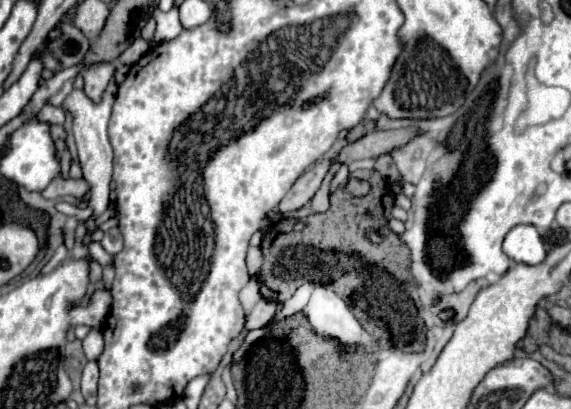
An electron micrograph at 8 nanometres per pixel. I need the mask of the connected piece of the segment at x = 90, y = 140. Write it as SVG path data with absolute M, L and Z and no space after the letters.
M112 82L110 84L110 90L104 92L102 100L100 102L92 102L84 90L72 90L64 102L62 102L62 110L66 110L70 116L72 116L72 134L76 138L76 146L78 146L78 158L80 158L80 166L82 166L82 172L84 172L84 180L90 184L90 202L88 206L94 210L94 216L86 222L88 226L88 232L96 230L96 222L94 218L100 216L102 212L106 212L110 200L108 200L108 194L110 194L110 180L112 180L112 146L110 146L110 140L108 140L108 120L110 120L110 110L112 110L112 104L114 104L114 98L116 98L116 90L118 86Z

